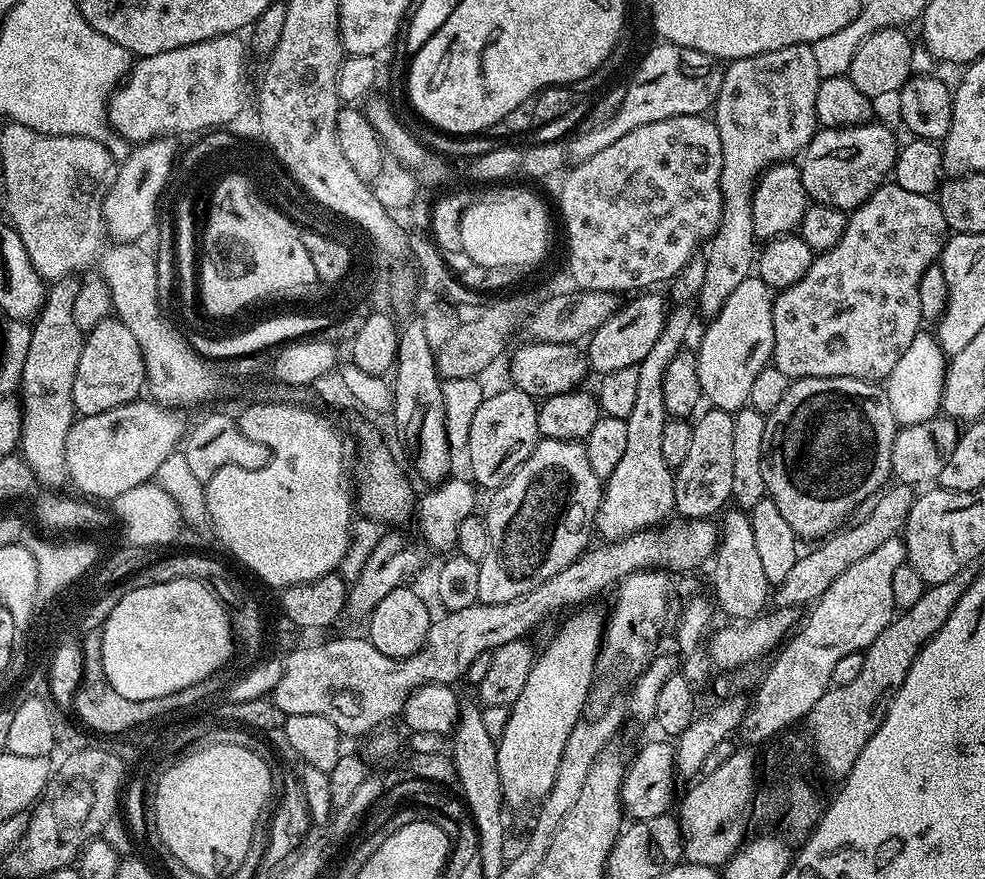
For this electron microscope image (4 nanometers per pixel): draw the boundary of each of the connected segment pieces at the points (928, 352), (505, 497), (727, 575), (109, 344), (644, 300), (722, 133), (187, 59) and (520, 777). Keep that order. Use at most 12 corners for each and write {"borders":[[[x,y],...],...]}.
{"borders":[[[922,330],[886,381],[897,425],[935,419],[946,357]],[[536,443],[491,493],[479,603],[522,598],[589,547],[602,481]],[[728,510],[711,561],[715,603],[749,621],[770,585],[748,512]],[[115,318],[85,335],[72,405],[93,416],[141,399],[142,350]],[[655,292],[635,295],[589,337],[599,375],[637,367],[668,315]],[[810,44],[731,61],[714,105],[720,226],[698,308],[753,275],[752,195],[818,125]],[[239,35],[141,56],[108,100],[133,145],[228,126]],[[601,621],[535,657],[496,745],[509,805],[550,794],[592,695]]]}

